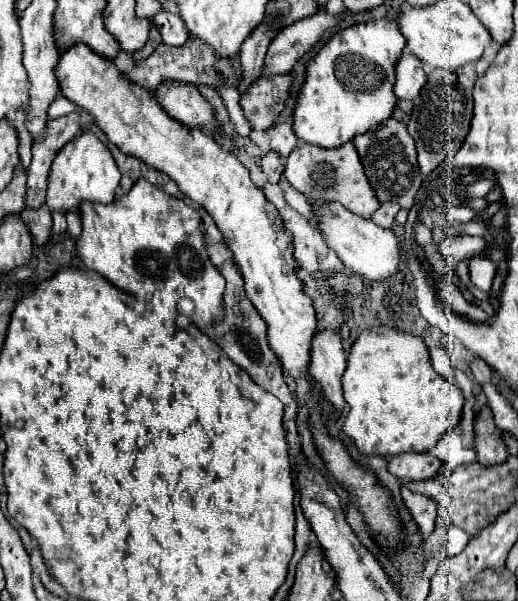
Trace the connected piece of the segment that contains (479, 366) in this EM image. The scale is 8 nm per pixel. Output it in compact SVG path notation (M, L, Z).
M475 358L473 362L471 362L471 370L473 370L473 376L475 376L475 380L479 382L479 384L487 384L487 382L491 382L491 378L493 378L493 370L489 368L489 364L485 364L481 358Z

